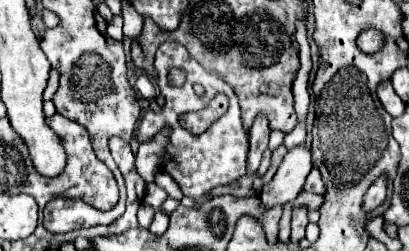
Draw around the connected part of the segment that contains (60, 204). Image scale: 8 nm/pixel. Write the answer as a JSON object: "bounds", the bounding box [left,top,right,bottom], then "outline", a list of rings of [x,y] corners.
{"bounds":[43,186,126,234],"outline":[[[126,186],[120,188],[120,200],[110,212],[98,212],[96,208],[92,208],[82,200],[56,198],[52,200],[52,204],[46,204],[44,208],[43,225],[54,234],[62,234],[74,228],[110,224],[124,214],[124,202],[126,202]]]}

